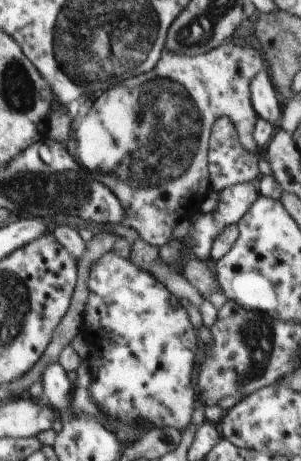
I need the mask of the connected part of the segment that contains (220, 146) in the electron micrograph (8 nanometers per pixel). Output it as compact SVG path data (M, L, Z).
M218 116L218 119L214 120L212 139L209 143L209 172L214 191L220 191L222 188L241 183L255 183L260 176L257 170L257 157L257 152L246 152L240 146L240 142L236 138L236 130L226 116Z

